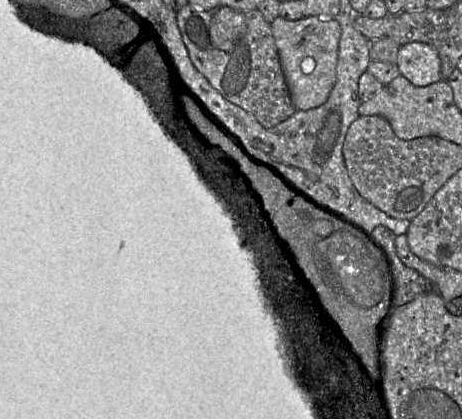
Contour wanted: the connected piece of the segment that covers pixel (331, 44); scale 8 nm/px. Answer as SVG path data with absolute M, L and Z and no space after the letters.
M281 16L271 23L280 65L296 110L308 110L322 105L336 82L341 26L335 17L305 16L286 20Z

